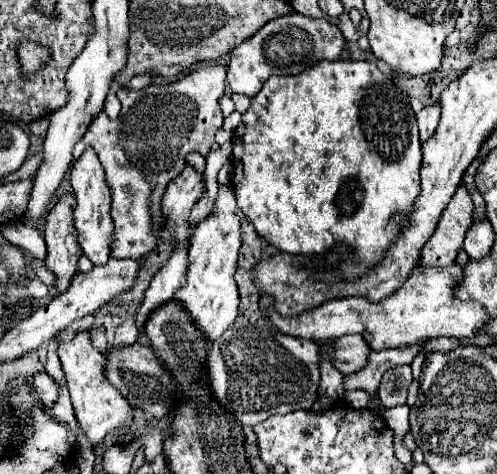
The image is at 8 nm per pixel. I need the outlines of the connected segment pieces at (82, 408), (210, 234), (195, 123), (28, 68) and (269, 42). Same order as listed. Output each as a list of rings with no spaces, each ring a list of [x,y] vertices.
[[[80,331],[72,343],[60,343],[58,357],[62,361],[62,369],[66,375],[66,383],[70,389],[74,413],[78,419],[80,429],[88,437],[92,449],[104,445],[104,437],[116,429],[128,429],[134,421],[134,409],[130,403],[122,397],[122,393],[108,383],[104,377],[104,365],[106,357],[104,353],[96,351],[90,345],[90,335],[86,331]]]
[[[220,185],[212,213],[206,219],[202,219],[192,231],[188,251],[188,281],[174,295],[194,317],[196,325],[204,329],[208,341],[218,339],[234,323],[238,315],[238,289],[234,281],[234,271],[238,261],[238,249],[242,245],[240,219],[242,215],[236,205],[232,187]]]
[[[210,63],[190,71],[184,79],[166,85],[148,85],[142,91],[120,89],[116,95],[122,101],[120,115],[112,121],[100,111],[84,137],[74,147],[74,159],[86,147],[94,147],[106,171],[106,183],[112,193],[110,215],[114,221],[114,235],[110,243],[110,257],[140,259],[160,241],[162,213],[160,199],[166,185],[180,173],[186,155],[192,151],[208,155],[214,133],[222,127],[222,113],[218,99],[224,95],[226,67]]]
[[[24,41],[18,53],[20,53],[20,63],[22,63],[24,73],[36,73],[48,61],[48,49],[34,45],[30,41]]]
[[[296,11],[268,21],[250,39],[232,49],[228,63],[228,85],[234,93],[256,97],[270,75],[298,75],[322,59],[340,59],[344,37],[328,19],[314,19]]]

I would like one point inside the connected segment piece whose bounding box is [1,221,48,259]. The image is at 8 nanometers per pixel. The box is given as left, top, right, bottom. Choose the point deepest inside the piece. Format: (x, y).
(17, 233)

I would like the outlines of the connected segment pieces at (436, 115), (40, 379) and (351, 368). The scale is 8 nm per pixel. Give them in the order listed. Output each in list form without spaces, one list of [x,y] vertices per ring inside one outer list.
[[[432,103],[432,105],[426,105],[418,115],[418,127],[420,127],[420,141],[426,141],[428,137],[434,135],[436,131],[436,125],[440,121],[440,103]]]
[[[46,371],[38,373],[30,385],[32,385],[32,389],[40,395],[40,399],[42,399],[48,407],[50,407],[52,403],[58,401],[58,395],[60,395],[58,383],[56,383],[56,381],[46,373]]]
[[[344,335],[336,339],[336,351],[334,351],[334,367],[342,371],[344,375],[356,373],[368,365],[368,355],[372,349],[368,349],[368,343],[360,335]]]

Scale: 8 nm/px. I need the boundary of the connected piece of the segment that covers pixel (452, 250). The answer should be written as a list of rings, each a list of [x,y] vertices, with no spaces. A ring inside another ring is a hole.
[[[458,187],[448,207],[444,209],[438,227],[430,241],[422,247],[420,269],[448,267],[454,263],[458,249],[472,225],[472,199],[464,187]]]

